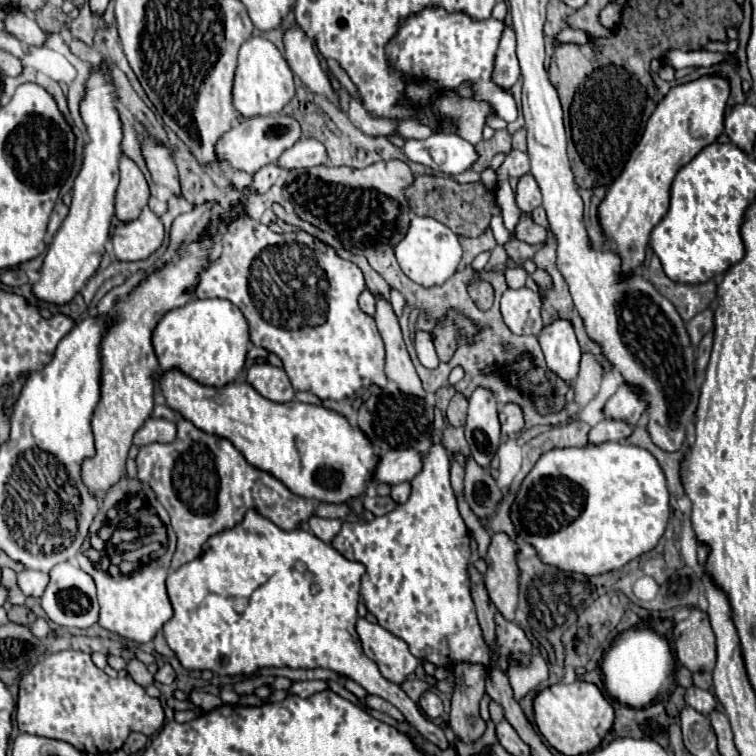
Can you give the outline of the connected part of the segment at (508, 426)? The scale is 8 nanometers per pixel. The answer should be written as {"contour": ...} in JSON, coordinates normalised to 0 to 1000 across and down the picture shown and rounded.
{"contour":[[[679,533],[660,538],[660,557],[663,557],[663,573],[671,578],[684,575],[692,567],[692,546]]]}

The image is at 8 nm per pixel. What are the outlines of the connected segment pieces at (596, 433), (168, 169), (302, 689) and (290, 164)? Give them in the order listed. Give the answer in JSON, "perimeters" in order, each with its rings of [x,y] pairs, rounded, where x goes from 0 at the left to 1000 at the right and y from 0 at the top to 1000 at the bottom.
{"perimeters":[[[[798,554],[792,562],[787,562],[779,573],[779,586],[792,589],[800,583],[827,583],[837,573],[837,562],[821,554]]],[[[184,179],[187,181],[187,192],[189,192],[189,205],[194,213],[194,221],[200,226],[200,234],[208,245],[218,245],[229,258],[239,258],[239,245],[234,237],[234,221],[226,210],[226,202],[218,194],[210,194],[208,189],[202,189],[200,181],[194,179]]],[[[425,899],[394,901],[386,905],[382,917],[399,923],[407,923],[433,910],[435,910],[433,903]]],[[[398,184],[385,197],[380,197],[369,213],[374,224],[393,224],[393,221],[419,221],[433,218],[433,197],[419,184]]]]}

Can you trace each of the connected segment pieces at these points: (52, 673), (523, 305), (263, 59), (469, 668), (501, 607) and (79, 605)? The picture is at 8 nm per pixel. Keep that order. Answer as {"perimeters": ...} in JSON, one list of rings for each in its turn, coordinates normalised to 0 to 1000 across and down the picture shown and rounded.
{"perimeters":[[[[78,861],[28,896],[20,948],[28,970],[89,980],[107,996],[134,999],[160,991],[173,967],[205,972],[218,946],[210,925],[197,922],[173,896],[147,898],[126,882],[118,864]]],[[[697,380],[671,382],[663,393],[668,430],[684,443],[710,443],[718,433],[716,393]]],[[[332,49],[321,57],[308,110],[308,139],[316,152],[366,152],[390,128],[388,94],[374,70],[351,49]]],[[[634,877],[599,882],[602,911],[593,958],[610,980],[628,980],[644,964],[644,956],[634,946],[634,927],[642,919],[642,890],[644,885]]],[[[655,705],[644,729],[644,758],[642,758],[642,779],[647,784],[649,798],[655,798],[657,808],[671,819],[681,819],[684,803],[684,769],[687,753],[681,745],[684,721],[668,708]]],[[[78,745],[67,753],[67,769],[54,790],[54,800],[62,811],[62,819],[81,829],[120,829],[131,821],[131,795],[126,784],[126,769],[110,753],[97,745]]]]}

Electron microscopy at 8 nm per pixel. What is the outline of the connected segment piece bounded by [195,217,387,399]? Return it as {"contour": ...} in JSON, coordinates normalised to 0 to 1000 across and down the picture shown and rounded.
{"contour":[[[319,287],[313,292],[308,292],[303,298],[303,303],[295,308],[292,313],[292,337],[282,345],[282,351],[266,361],[266,369],[263,369],[263,380],[258,382],[258,393],[261,396],[274,396],[274,393],[290,393],[290,396],[300,396],[306,398],[308,403],[313,403],[327,427],[329,427],[329,443],[332,443],[332,451],[335,456],[340,459],[348,459],[358,467],[364,467],[372,478],[374,478],[374,485],[377,485],[377,493],[382,496],[385,507],[388,507],[388,515],[390,517],[411,517],[414,522],[419,525],[464,525],[467,520],[472,520],[478,512],[488,512],[488,509],[501,509],[501,512],[512,512],[512,499],[509,499],[509,462],[507,462],[507,448],[496,433],[496,425],[493,419],[483,417],[475,403],[472,403],[472,393],[483,385],[483,369],[480,369],[480,361],[472,351],[467,351],[464,345],[456,345],[451,343],[435,324],[425,321],[422,316],[406,311],[403,306],[388,306],[388,308],[361,308],[353,298],[343,295],[343,292],[335,292],[329,287]]]}

